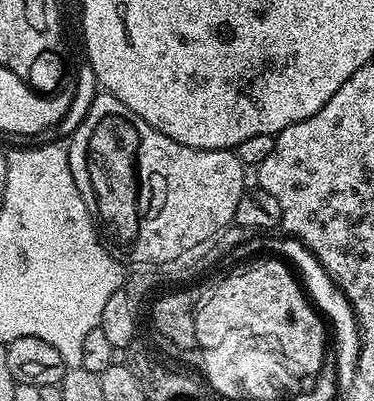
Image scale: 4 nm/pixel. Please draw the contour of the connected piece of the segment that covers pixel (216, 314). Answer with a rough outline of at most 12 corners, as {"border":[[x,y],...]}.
{"border":[[284,260],[223,278],[197,306],[195,339],[233,325],[278,337],[316,378],[326,322]]}

